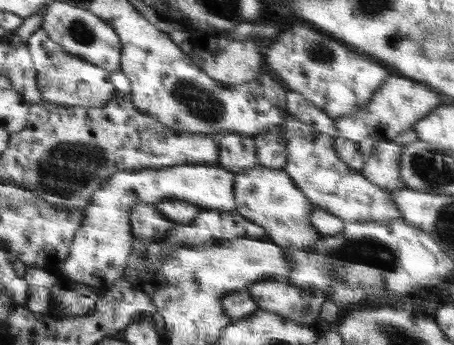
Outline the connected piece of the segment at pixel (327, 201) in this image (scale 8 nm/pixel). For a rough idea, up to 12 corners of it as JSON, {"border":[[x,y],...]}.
{"border":[[291,115],[281,169],[345,223],[402,219],[389,190]]}

